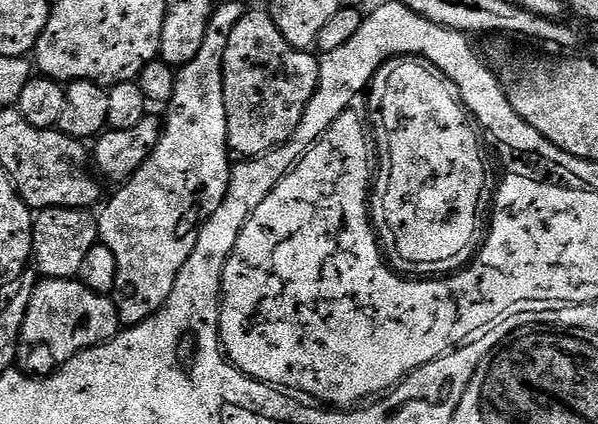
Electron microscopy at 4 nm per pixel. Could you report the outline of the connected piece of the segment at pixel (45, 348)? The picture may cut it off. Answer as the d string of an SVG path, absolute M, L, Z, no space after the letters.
M49 278L40 281L40 286L26 299L27 315L23 321L21 358L27 361L26 369L35 376L50 376L69 360L94 346L103 346L121 332L119 313L114 301L108 295L93 292L78 280L70 278Z

